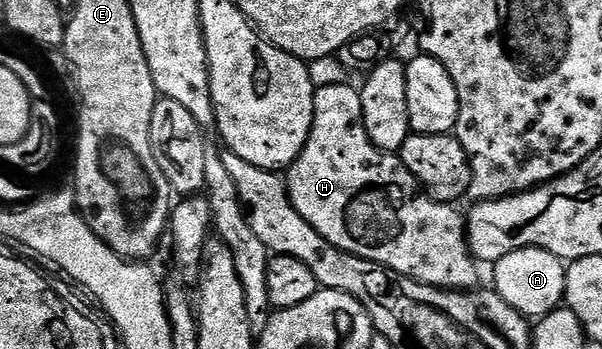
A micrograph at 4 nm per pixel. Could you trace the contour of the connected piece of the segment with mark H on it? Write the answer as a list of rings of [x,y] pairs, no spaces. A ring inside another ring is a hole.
[[[345,83],[317,89],[314,111],[316,118],[312,121],[308,142],[286,173],[288,197],[298,215],[302,215],[302,219],[306,219],[306,223],[310,223],[310,227],[314,227],[314,231],[322,234],[332,245],[363,261],[383,265],[401,277],[410,277],[436,289],[464,291],[475,286],[472,284],[476,281],[478,265],[468,248],[465,218],[456,207],[434,201],[427,195],[408,198],[392,194],[392,189],[413,188],[414,178],[397,154],[381,153],[374,143],[370,143],[362,123],[362,99],[357,86]]]

